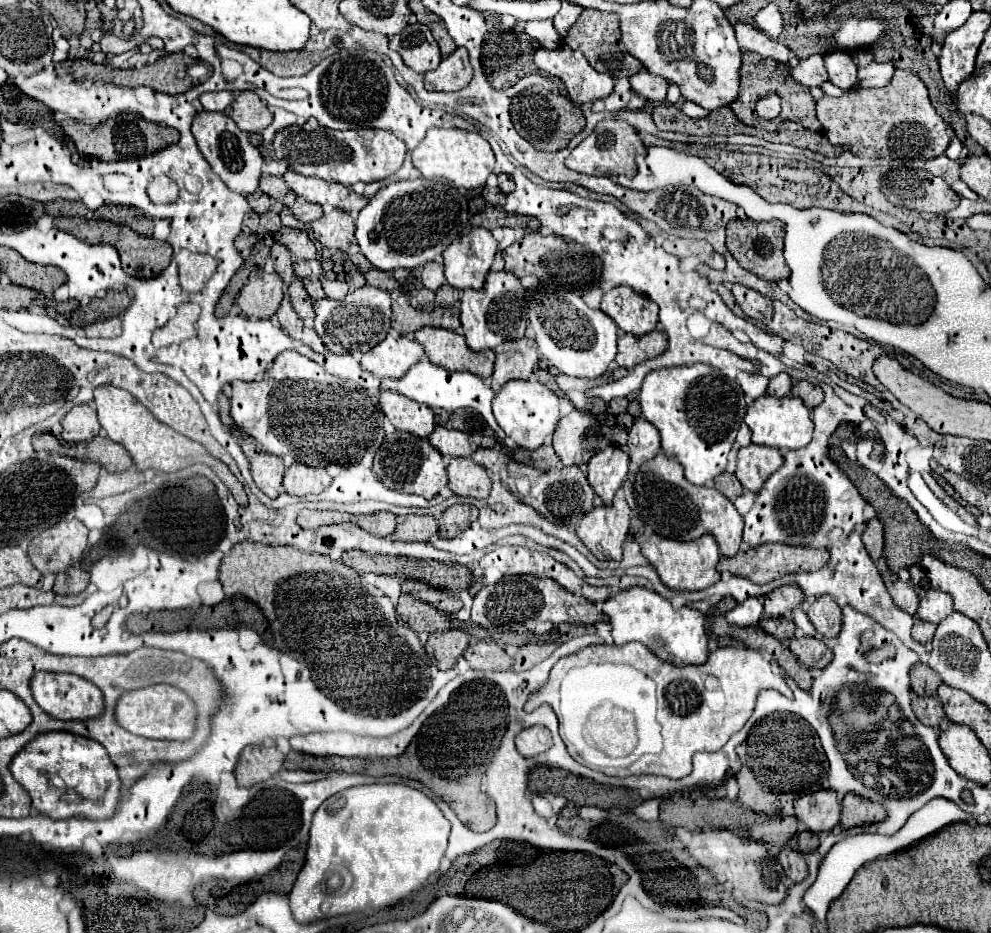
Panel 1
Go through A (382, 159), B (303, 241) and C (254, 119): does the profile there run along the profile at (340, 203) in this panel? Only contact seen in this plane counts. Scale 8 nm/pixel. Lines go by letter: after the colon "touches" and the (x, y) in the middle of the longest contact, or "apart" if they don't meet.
A: touches (319, 178)
B: apart
C: apart

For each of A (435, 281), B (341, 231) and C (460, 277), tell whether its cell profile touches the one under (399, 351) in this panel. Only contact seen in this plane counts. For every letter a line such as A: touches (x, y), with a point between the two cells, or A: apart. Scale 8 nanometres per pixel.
A: apart
B: apart
C: apart

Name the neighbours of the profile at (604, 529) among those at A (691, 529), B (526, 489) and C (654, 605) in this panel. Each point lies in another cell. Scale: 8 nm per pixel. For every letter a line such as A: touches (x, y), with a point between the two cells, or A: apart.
A: touches (628, 505)
B: touches (586, 513)
C: apart

